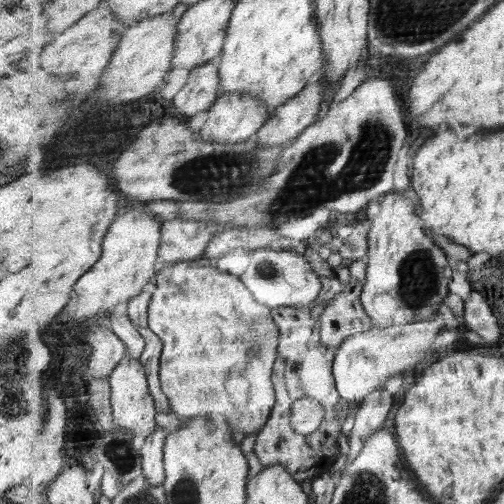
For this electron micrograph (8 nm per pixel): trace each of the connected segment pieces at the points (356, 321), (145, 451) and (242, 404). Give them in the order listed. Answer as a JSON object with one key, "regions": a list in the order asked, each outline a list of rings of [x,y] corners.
{"regions":[[[[368,257],[353,261],[349,266],[350,280],[345,285],[345,290],[339,292],[331,304],[328,304],[319,315],[318,320],[321,324],[321,344],[327,345],[330,349],[338,349],[345,340],[358,333],[370,331],[374,329],[371,316],[365,312],[363,304],[354,304],[355,300],[361,300],[361,292],[363,292],[368,269]]],[[[162,426],[156,428],[156,432],[150,434],[140,449],[143,474],[148,478],[149,484],[161,486],[165,482],[165,462],[163,462],[163,448],[167,440],[168,432]]],[[[175,261],[159,267],[158,271],[154,279],[156,288],[148,311],[148,323],[150,330],[165,342],[165,350],[160,358],[160,380],[171,402],[171,410],[179,416],[191,416],[191,412],[203,416],[209,412],[209,402],[215,396],[209,390],[217,388],[219,392],[223,388],[229,390],[229,396],[233,396],[237,406],[237,410],[223,413],[228,422],[245,436],[260,431],[269,420],[277,399],[272,377],[280,353],[280,327],[273,320],[273,308],[260,302],[240,276],[221,271],[207,263],[199,265],[192,261]]]]}

